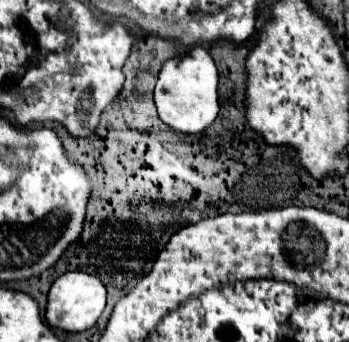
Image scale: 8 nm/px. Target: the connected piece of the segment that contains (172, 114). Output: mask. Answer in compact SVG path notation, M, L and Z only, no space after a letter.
M196 47L180 59L168 59L158 75L154 103L160 119L182 133L200 133L214 123L220 111L218 103L218 71L206 49Z

